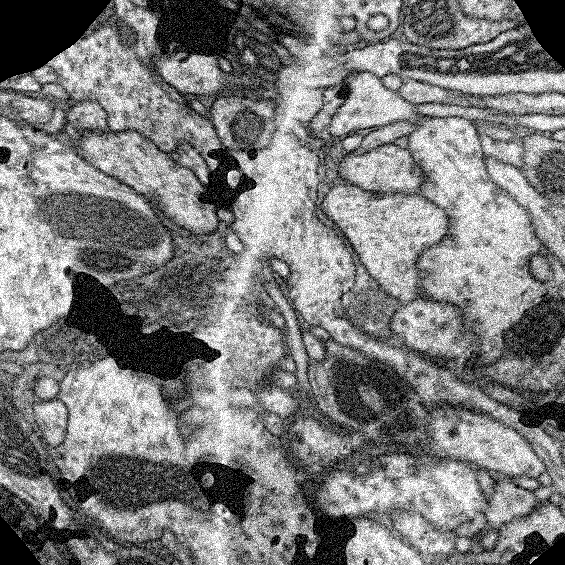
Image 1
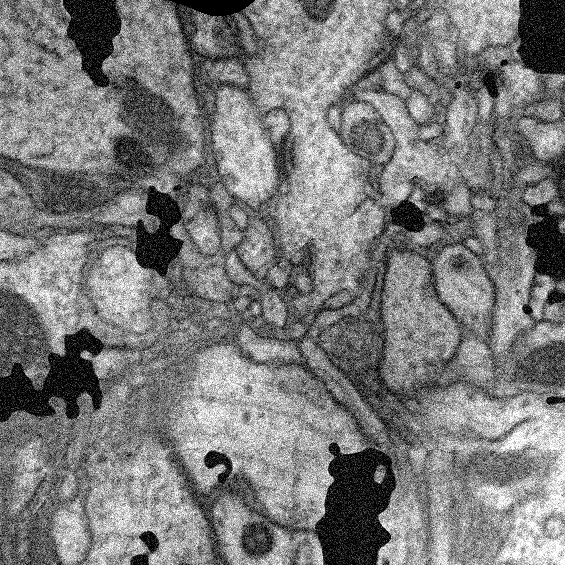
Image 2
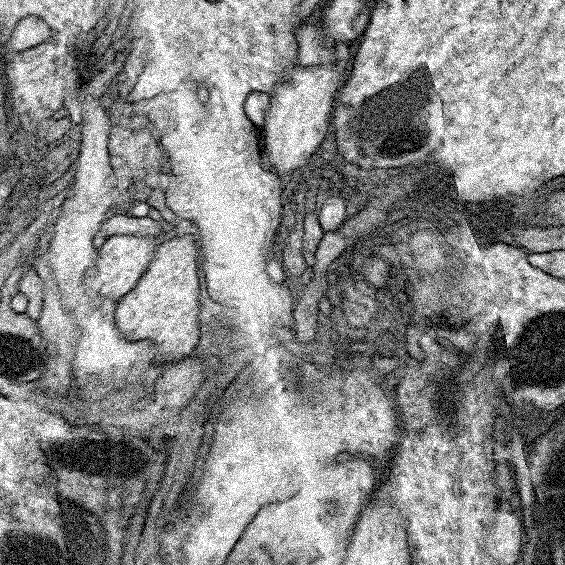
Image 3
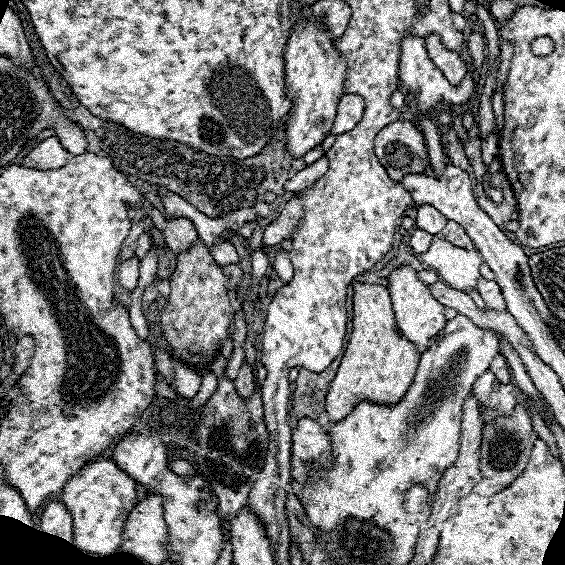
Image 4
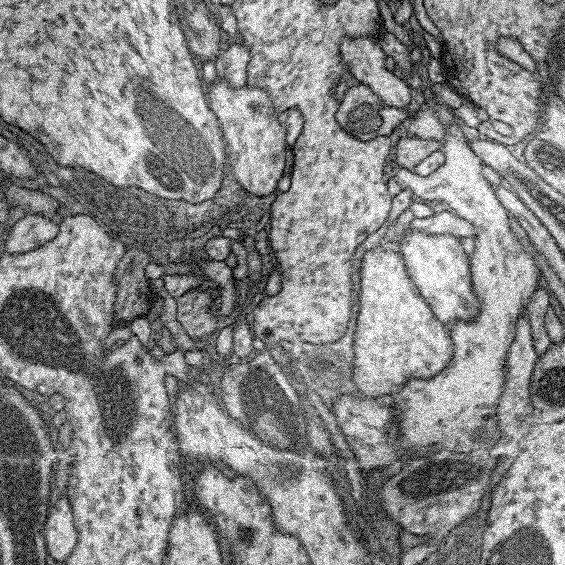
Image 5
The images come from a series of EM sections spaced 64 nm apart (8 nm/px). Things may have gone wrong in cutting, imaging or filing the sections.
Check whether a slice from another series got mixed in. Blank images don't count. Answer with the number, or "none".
none

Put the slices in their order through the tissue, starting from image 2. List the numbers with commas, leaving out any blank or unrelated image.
2, 3, 5, 1, 4

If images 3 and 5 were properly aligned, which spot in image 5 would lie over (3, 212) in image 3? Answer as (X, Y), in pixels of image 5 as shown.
(557, 201)

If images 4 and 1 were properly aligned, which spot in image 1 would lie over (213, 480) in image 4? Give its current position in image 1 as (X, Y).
(398, 443)

